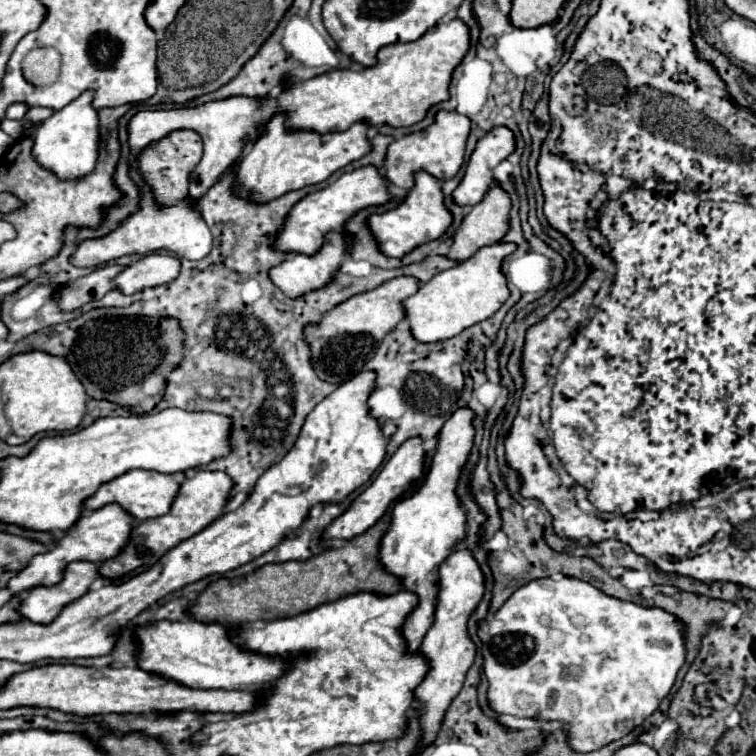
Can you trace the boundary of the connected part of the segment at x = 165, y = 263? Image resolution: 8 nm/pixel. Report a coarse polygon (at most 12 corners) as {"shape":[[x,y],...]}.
{"shape":[[151,253],[115,279],[125,295],[177,279],[181,261]]}

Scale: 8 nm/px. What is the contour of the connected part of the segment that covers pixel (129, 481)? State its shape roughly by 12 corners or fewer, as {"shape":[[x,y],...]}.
{"shape":[[129,471],[85,501],[119,503],[137,521],[171,509],[181,485],[169,473]]}

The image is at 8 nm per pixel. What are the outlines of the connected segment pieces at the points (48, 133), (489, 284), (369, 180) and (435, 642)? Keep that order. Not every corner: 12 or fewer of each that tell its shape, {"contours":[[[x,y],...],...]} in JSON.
{"contours":[[[85,91],[35,131],[33,157],[71,179],[93,171],[95,93]],[[515,243],[479,249],[403,301],[417,341],[489,319]],[[375,165],[343,173],[291,209],[275,249],[315,255],[329,231],[389,203]],[[469,549],[439,569],[431,665],[415,689],[421,747],[435,739],[477,647],[467,621],[485,593]]]}

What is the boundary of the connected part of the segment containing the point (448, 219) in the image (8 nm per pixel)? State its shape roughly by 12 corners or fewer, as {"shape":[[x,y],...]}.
{"shape":[[423,171],[399,207],[369,217],[389,257],[453,223],[441,181]]}

